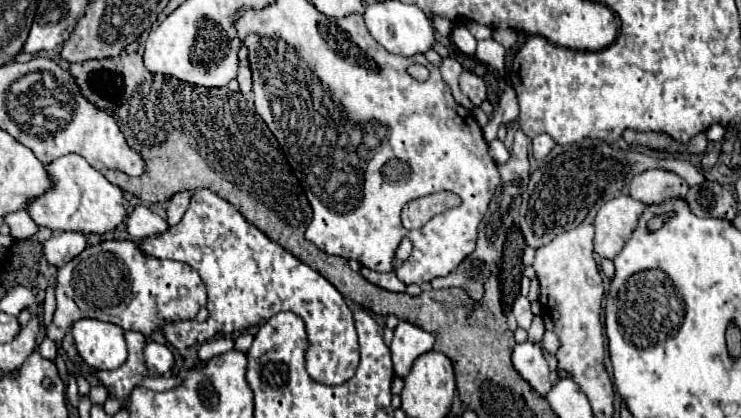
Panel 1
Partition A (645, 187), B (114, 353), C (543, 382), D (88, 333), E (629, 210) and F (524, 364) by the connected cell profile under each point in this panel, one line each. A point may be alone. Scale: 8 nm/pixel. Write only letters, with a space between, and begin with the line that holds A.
A
B D
C F
E

